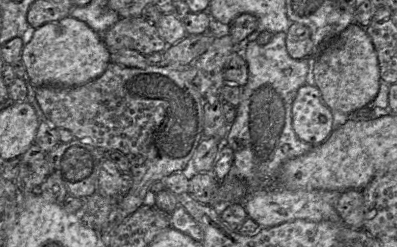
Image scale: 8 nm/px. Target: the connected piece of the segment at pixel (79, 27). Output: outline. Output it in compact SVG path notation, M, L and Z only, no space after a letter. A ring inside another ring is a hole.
M66 16L56 22L50 22L35 29L31 40L21 52L23 62L31 84L40 86L77 87L101 76L110 63L111 52L103 41L103 35L97 34L85 22Z

